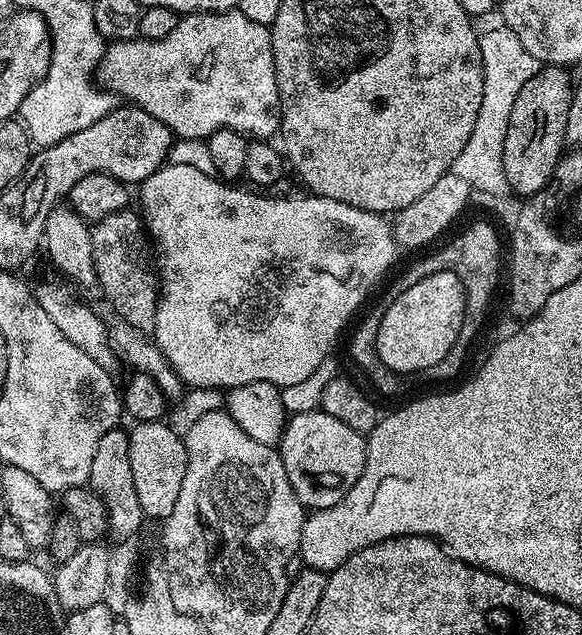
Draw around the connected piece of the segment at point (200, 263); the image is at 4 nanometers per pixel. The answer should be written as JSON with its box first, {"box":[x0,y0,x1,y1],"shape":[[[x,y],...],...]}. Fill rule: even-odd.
{"box":[139,163,398,390],"shape":[[[172,163],[160,166],[142,183],[139,183],[139,213],[146,227],[146,233],[154,247],[154,254],[160,257],[158,270],[158,312],[154,341],[181,383],[201,386],[212,390],[215,386],[231,388],[251,382],[269,382],[281,388],[299,384],[318,369],[324,357],[333,353],[332,345],[344,330],[348,321],[353,321],[352,313],[364,302],[368,289],[387,272],[396,258],[398,247],[392,234],[389,219],[383,214],[366,212],[350,204],[342,204],[329,198],[259,198],[251,189],[239,190],[239,185],[229,184],[212,174],[204,174],[190,164]]]}

